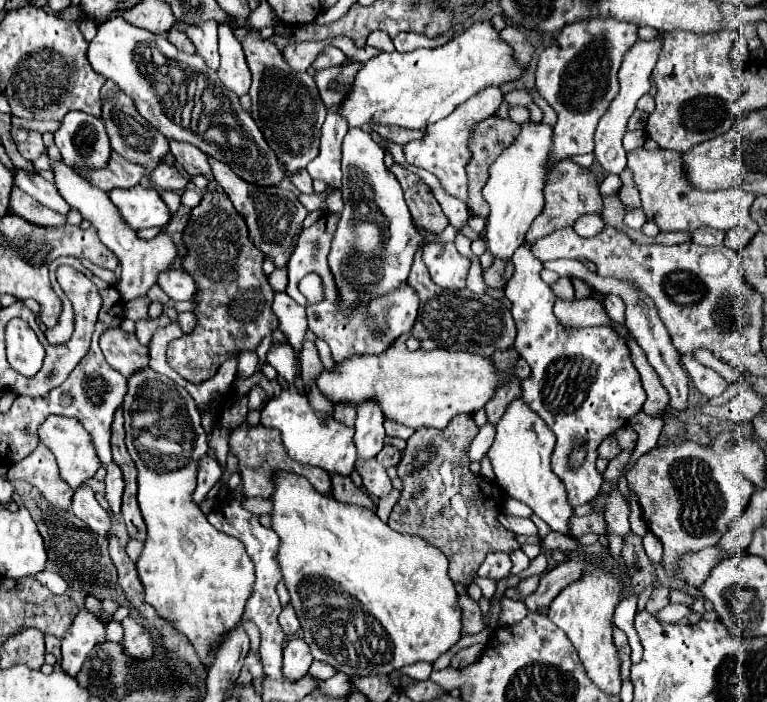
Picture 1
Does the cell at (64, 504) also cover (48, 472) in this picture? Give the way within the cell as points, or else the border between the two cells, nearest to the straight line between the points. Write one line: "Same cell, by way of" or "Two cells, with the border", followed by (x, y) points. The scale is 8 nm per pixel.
Same cell, by way of (53, 489)

